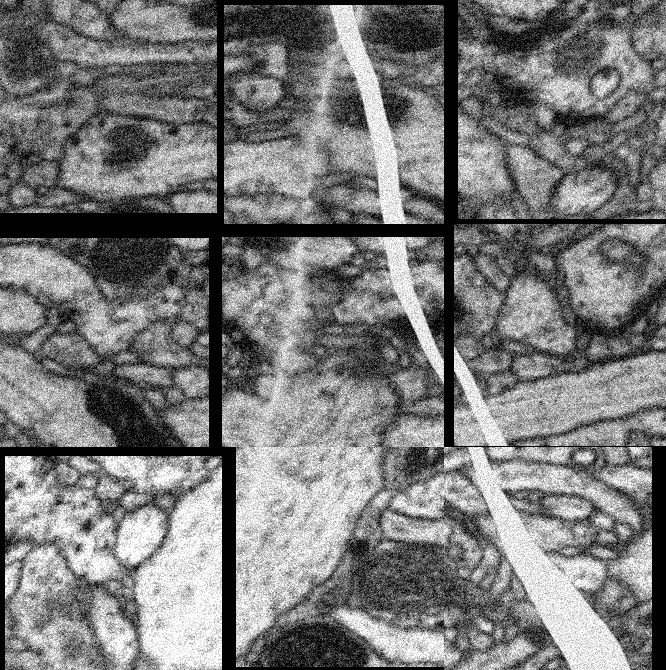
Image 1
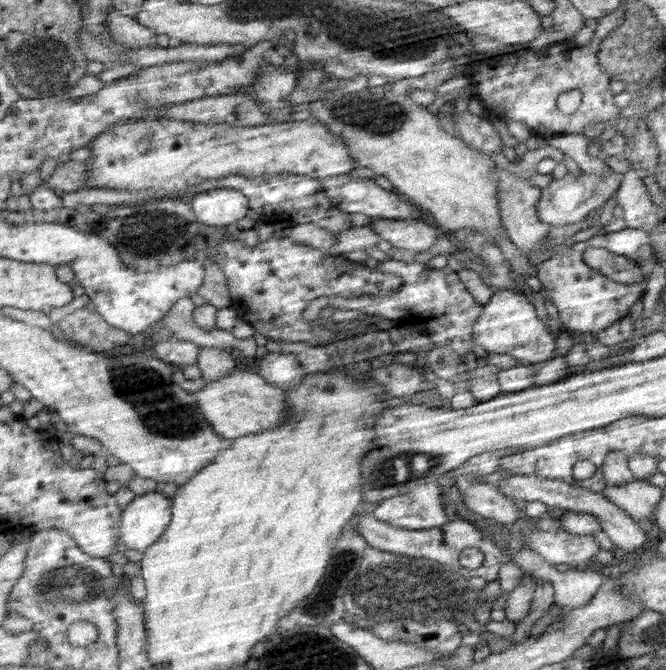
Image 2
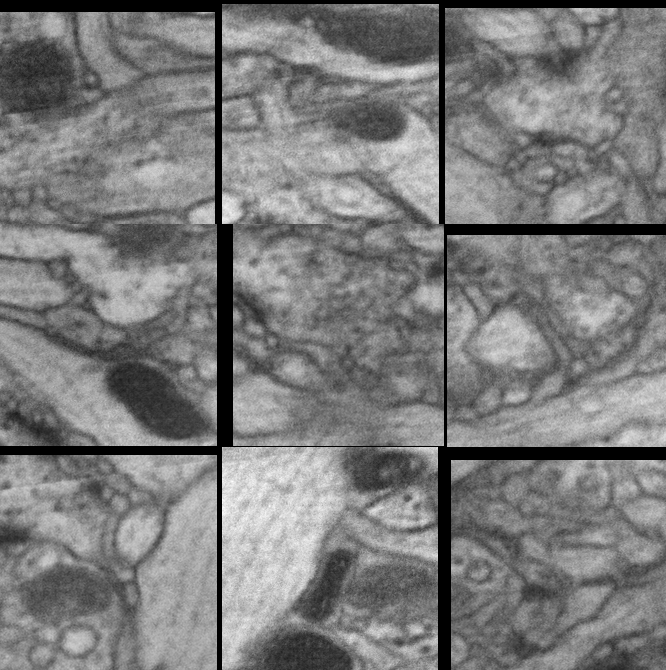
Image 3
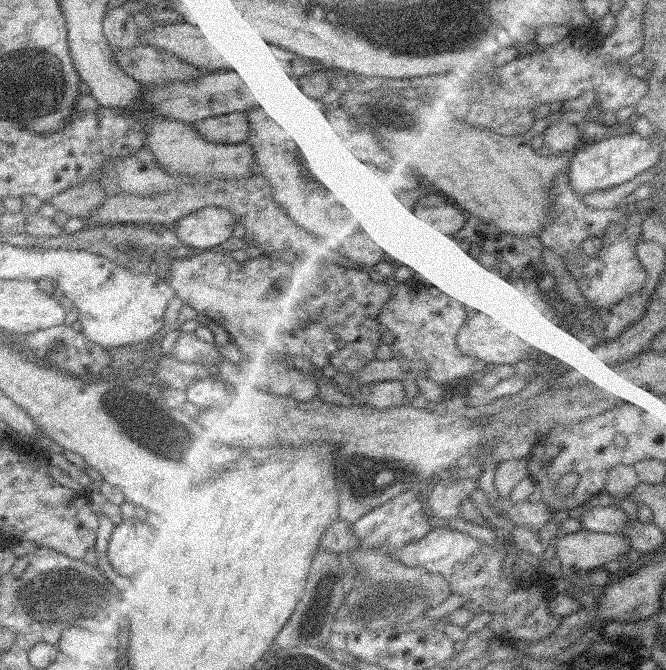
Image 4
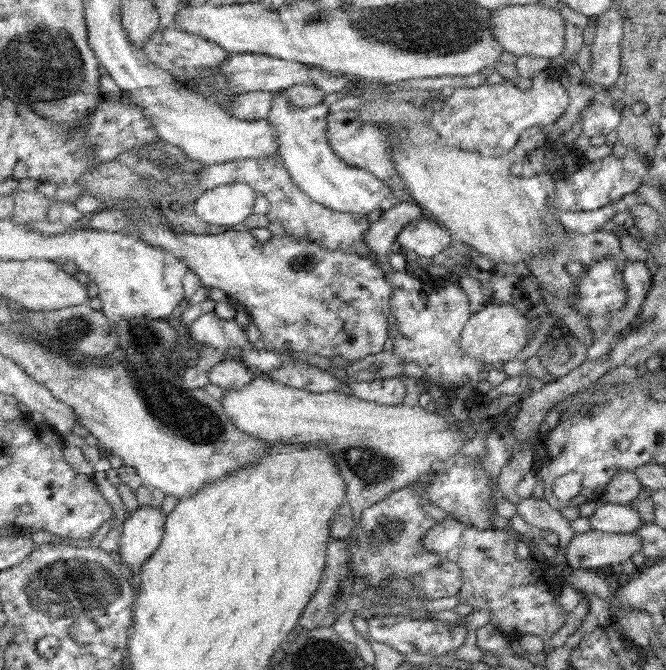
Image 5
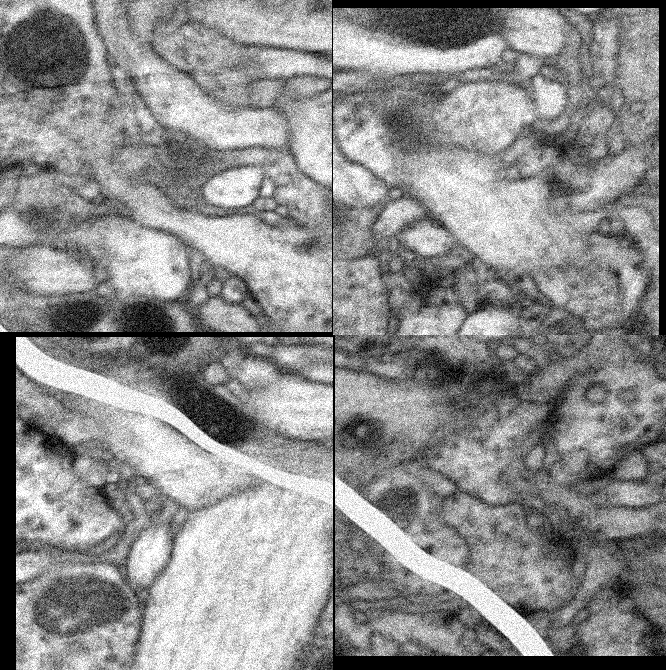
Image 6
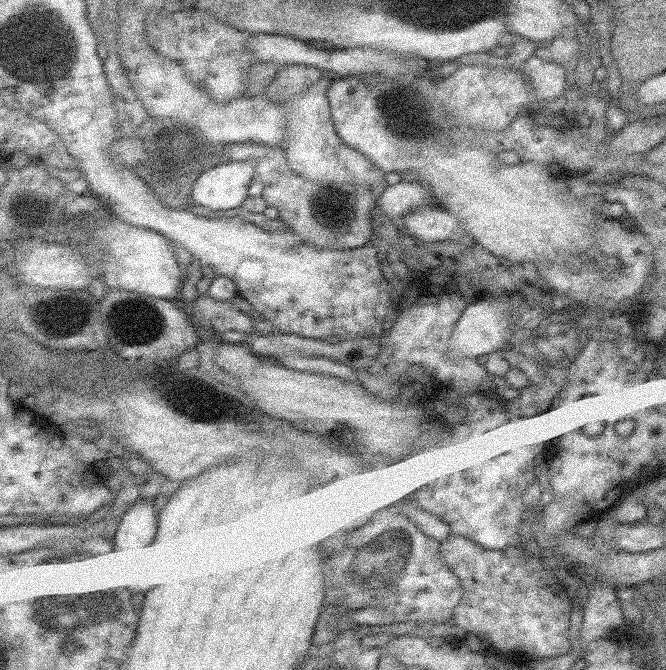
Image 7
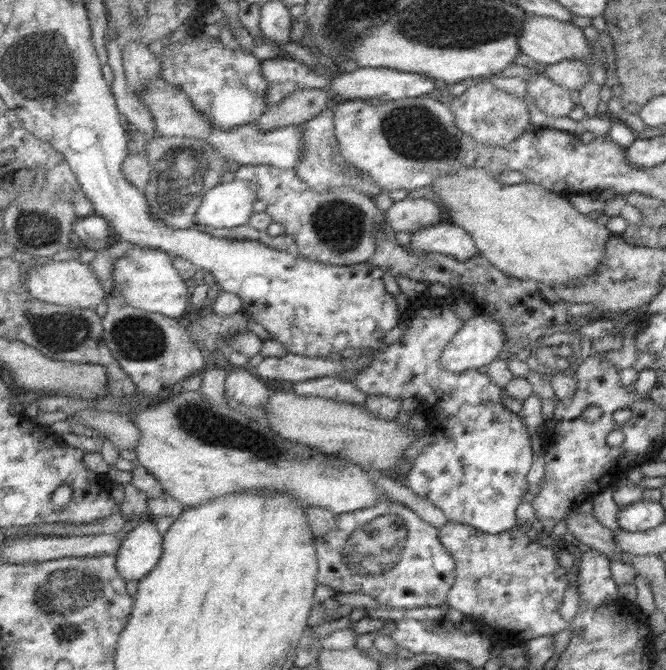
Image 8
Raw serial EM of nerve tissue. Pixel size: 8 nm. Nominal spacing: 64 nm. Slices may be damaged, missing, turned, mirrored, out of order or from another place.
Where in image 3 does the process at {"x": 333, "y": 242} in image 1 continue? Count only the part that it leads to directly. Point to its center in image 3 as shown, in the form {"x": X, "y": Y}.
{"x": 383, "y": 238}

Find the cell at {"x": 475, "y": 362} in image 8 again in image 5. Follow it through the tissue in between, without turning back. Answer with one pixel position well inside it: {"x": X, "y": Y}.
{"x": 496, "y": 333}

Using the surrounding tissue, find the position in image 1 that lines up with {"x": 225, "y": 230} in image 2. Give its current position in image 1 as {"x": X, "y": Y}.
{"x": 200, "y": 254}

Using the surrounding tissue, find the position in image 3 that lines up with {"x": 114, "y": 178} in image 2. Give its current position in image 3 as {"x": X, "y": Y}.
{"x": 107, "y": 189}

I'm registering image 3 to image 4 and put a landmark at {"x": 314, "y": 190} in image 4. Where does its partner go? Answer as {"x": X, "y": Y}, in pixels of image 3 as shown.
{"x": 327, "y": 173}

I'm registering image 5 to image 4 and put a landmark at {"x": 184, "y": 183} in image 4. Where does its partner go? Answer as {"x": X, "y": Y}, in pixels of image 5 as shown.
{"x": 202, "y": 162}

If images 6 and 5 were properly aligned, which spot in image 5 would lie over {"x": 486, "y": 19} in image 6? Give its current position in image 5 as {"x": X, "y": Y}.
{"x": 485, "y": 24}

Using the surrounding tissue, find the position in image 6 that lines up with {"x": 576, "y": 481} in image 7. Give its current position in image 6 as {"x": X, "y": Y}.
{"x": 579, "y": 443}

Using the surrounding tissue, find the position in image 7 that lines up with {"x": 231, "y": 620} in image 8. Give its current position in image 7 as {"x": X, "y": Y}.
{"x": 236, "y": 640}

